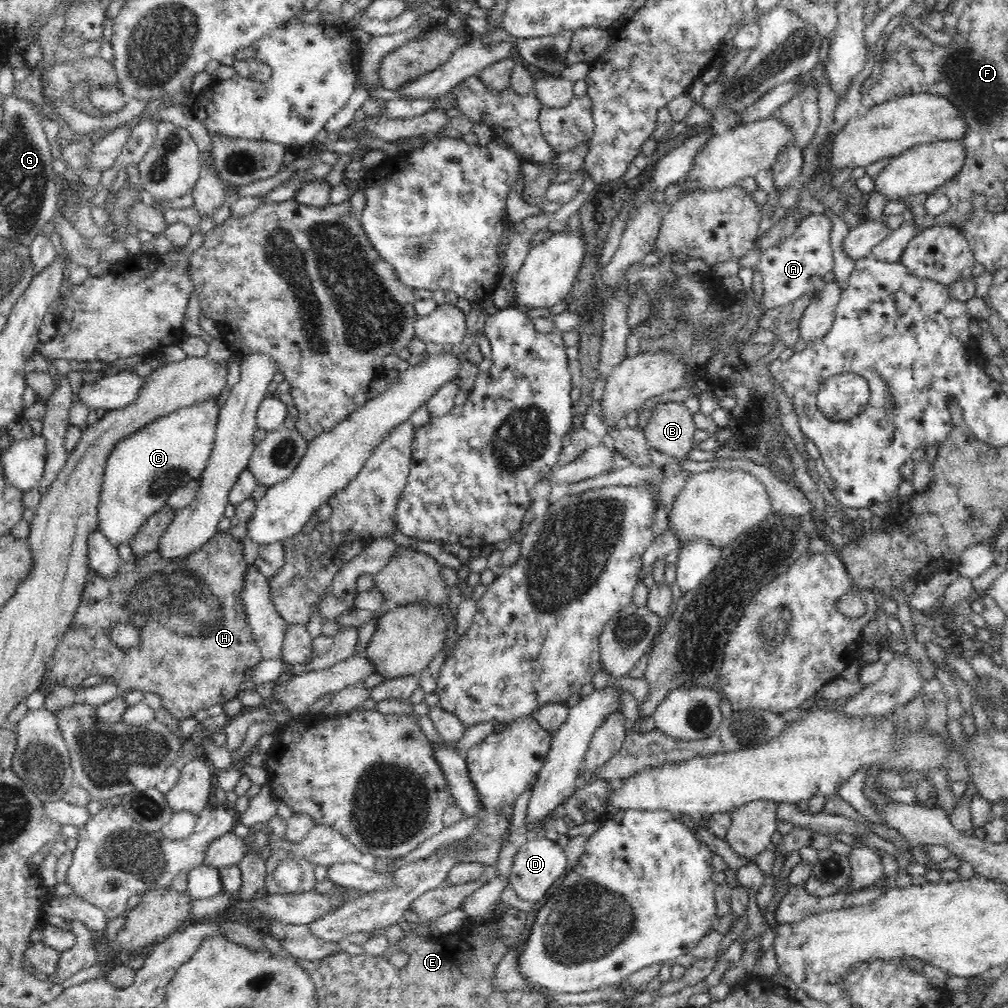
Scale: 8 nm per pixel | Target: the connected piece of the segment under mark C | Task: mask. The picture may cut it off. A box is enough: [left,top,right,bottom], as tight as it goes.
[97,397,221,547]

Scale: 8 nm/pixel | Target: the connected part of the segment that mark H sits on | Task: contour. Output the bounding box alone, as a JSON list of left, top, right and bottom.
[45,531,260,719]

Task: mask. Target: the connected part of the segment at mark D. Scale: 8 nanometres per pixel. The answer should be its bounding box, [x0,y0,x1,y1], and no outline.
[509,836,568,905]

